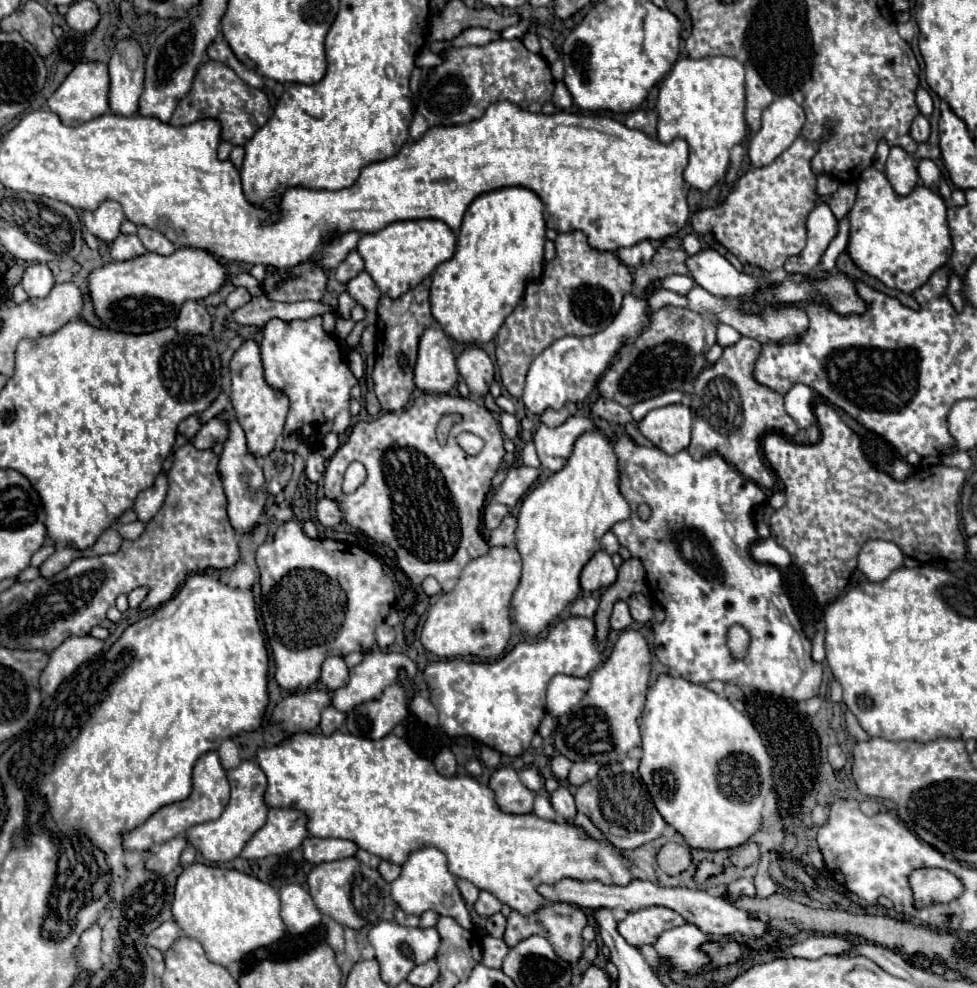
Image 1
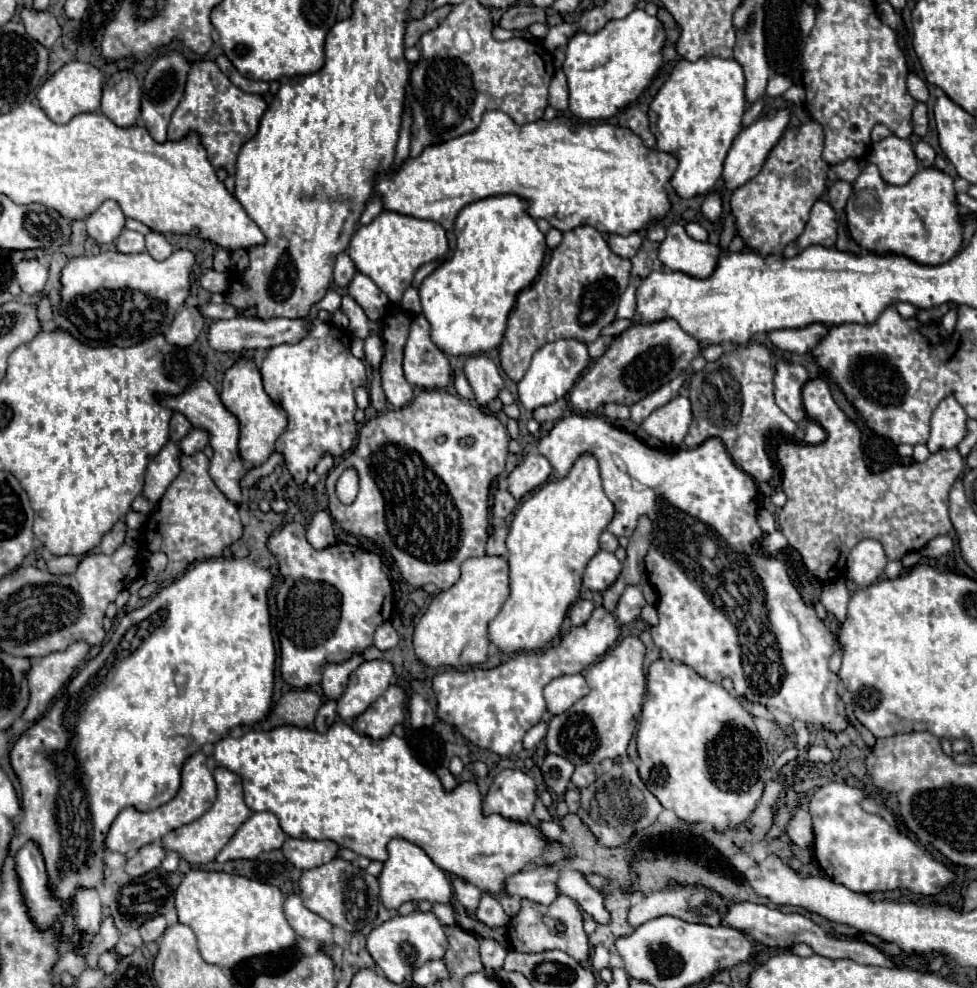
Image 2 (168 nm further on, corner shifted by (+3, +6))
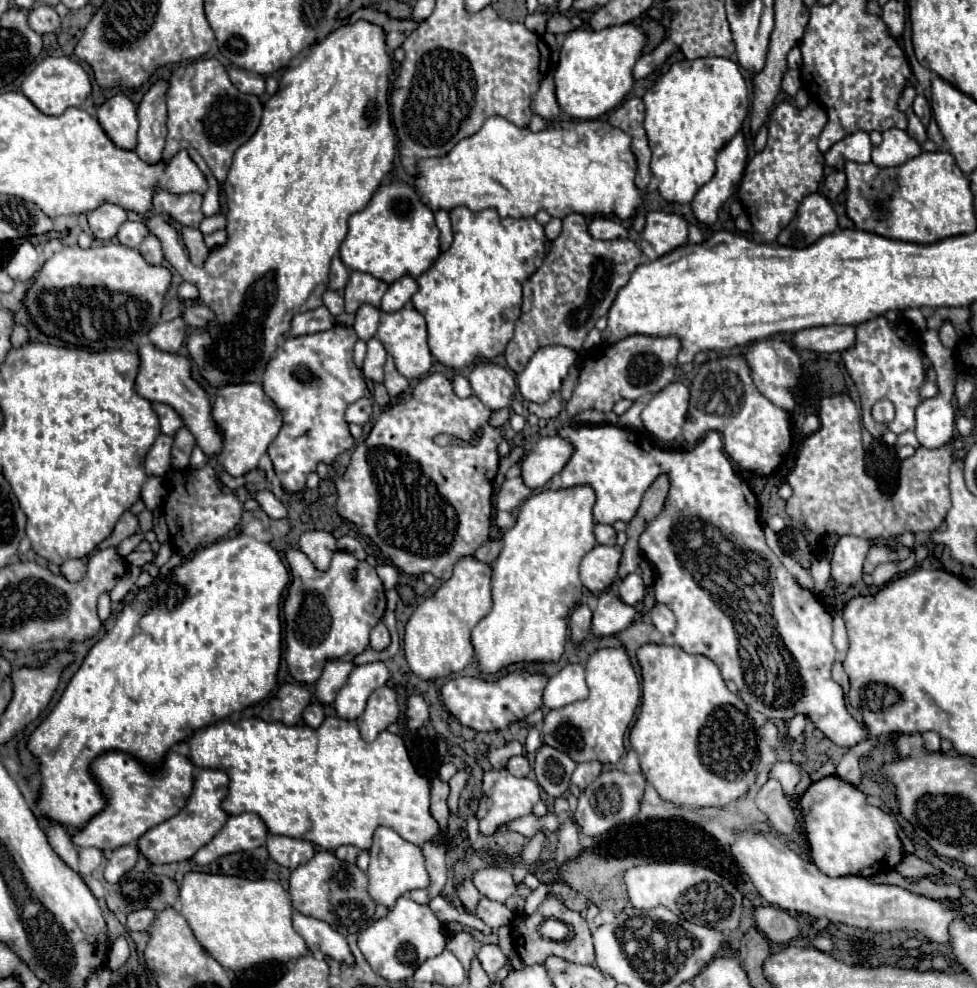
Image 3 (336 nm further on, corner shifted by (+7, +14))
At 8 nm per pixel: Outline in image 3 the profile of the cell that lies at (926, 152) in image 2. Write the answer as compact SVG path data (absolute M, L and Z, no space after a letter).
M912 112L908 114L908 134L912 134L912 138L916 138L916 142L920 142L920 144L924 144L928 140L926 128L920 124L918 116Z

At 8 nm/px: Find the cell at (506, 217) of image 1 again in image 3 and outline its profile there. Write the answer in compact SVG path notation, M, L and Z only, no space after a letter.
M466 206L450 210L454 242L448 252L440 254L432 268L418 276L418 292L412 296L414 308L426 318L428 324L428 346L432 356L452 368L464 368L474 358L490 360L504 352L508 340L514 334L514 322L520 316L522 304L522 282L532 276L546 254L544 228L536 220L500 220L494 208L472 212Z

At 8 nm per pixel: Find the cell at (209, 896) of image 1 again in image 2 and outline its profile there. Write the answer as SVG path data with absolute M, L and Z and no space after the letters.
M194 868L176 890L176 910L180 922L194 930L202 958L220 968L232 968L252 956L276 954L296 944L296 932L284 916L280 888L244 876Z

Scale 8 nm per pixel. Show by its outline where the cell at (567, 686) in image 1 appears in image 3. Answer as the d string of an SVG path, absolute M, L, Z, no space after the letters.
M566 664L556 676L548 680L544 688L544 706L562 708L586 696L588 696L588 686L584 682L584 666Z

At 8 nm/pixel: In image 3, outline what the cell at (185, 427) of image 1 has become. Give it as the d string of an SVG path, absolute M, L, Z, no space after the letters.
M154 402L154 404L152 404L152 408L154 408L154 412L156 412L156 414L158 414L158 418L160 418L160 426L162 426L162 432L164 432L164 434L174 436L174 434L176 434L176 430L180 430L180 428L182 428L182 418L176 414L176 410L174 410L172 406Z

